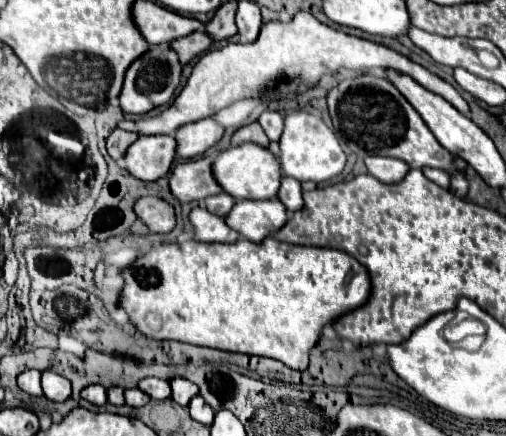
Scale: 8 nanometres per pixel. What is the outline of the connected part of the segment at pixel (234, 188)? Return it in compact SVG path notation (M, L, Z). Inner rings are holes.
M240 144L236 148L222 150L212 162L214 178L226 194L236 200L274 200L280 188L280 164L270 150L256 144Z

